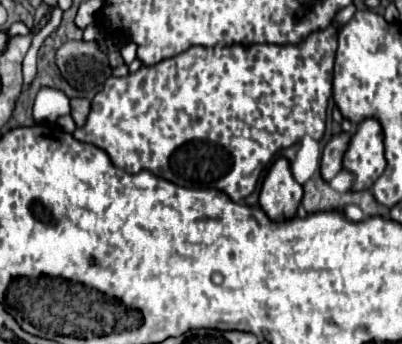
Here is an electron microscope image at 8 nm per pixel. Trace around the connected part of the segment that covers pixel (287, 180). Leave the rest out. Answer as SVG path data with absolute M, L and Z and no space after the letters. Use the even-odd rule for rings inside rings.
M280 157L262 181L260 207L272 221L286 221L296 215L300 201L302 185L292 177L290 163Z

